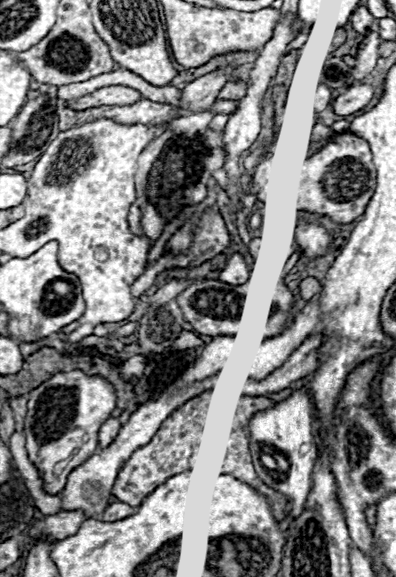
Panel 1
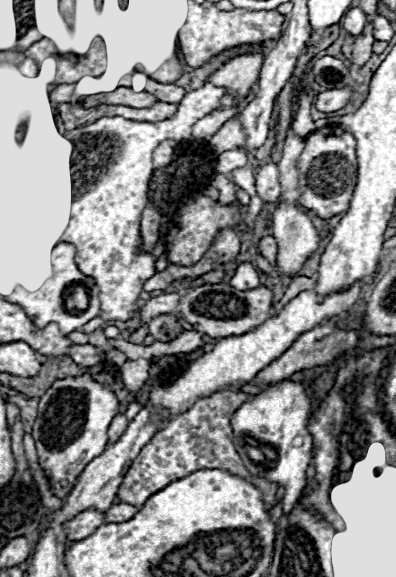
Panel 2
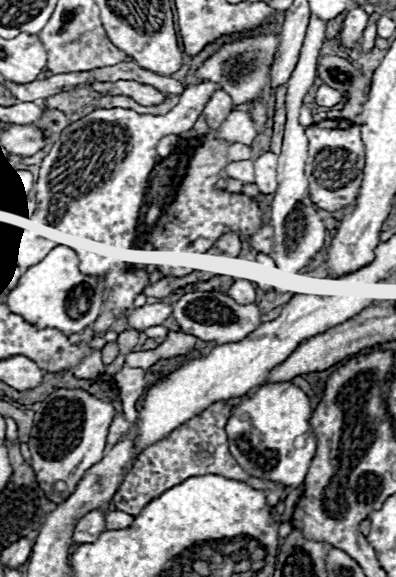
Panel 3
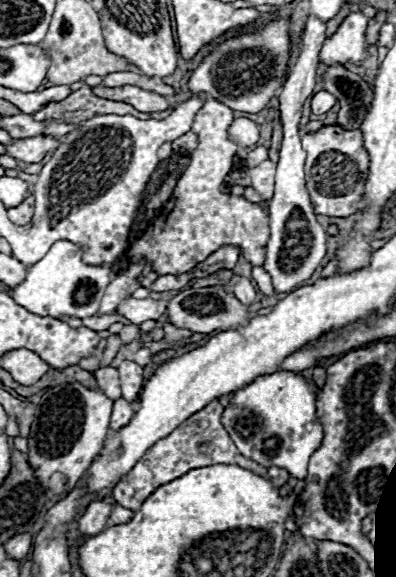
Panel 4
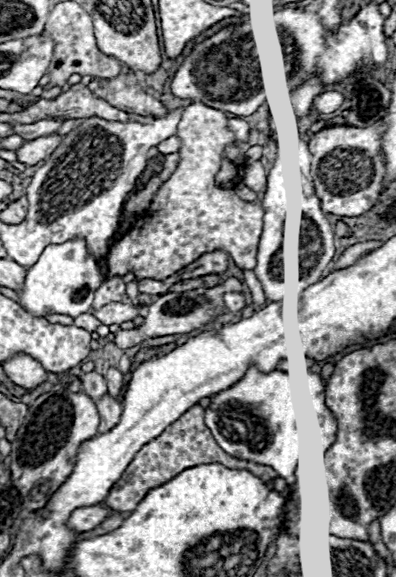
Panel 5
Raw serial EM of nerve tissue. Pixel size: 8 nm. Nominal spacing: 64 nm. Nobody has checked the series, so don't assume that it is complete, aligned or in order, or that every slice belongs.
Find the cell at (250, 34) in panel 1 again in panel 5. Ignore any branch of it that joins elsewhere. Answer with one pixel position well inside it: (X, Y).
(183, 15)

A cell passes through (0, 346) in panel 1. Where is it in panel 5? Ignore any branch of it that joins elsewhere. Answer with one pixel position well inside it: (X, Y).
(22, 370)

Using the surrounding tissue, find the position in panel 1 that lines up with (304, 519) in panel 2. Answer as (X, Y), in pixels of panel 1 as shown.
(316, 522)

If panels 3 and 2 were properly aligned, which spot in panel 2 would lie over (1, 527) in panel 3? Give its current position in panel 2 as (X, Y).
(2, 522)

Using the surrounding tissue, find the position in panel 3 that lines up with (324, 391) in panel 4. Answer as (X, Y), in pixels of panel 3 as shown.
(323, 397)

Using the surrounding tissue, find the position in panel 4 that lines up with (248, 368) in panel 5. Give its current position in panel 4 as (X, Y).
(258, 366)

